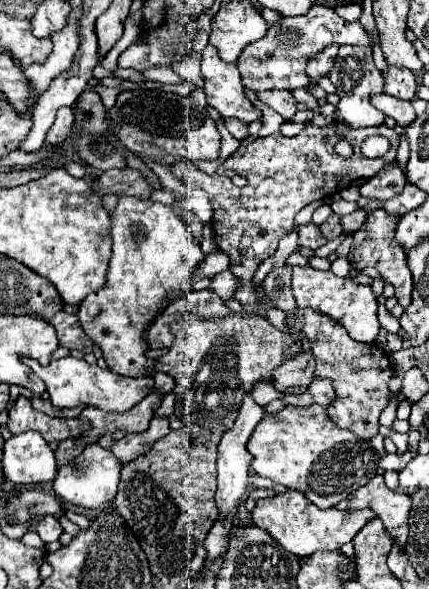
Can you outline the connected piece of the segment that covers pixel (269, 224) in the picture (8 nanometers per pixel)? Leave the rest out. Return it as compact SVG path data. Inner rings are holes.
M329 123L327 127L307 125L297 137L285 137L281 133L275 133L269 137L257 137L251 143L241 145L213 177L199 171L191 161L179 161L171 167L171 173L177 179L181 173L181 181L185 185L201 187L209 195L213 205L213 241L223 253L229 255L231 273L239 279L235 299L241 301L247 313L257 313L265 311L265 297L261 291L257 291L251 279L257 267L275 253L281 237L285 237L293 229L295 215L315 199L331 197L361 177L369 179L377 175L381 169L385 169L385 165L395 161L397 149L399 135L387 125L365 129L349 129L343 123ZM335 131L343 131L343 139L353 145L355 153L351 157L345 159L333 151L333 145L339 141ZM371 135L383 135L391 141L391 149L387 155L379 159L367 159L361 155L359 145ZM227 169L235 169L235 173L243 177L247 185L235 187L233 179L225 175Z

